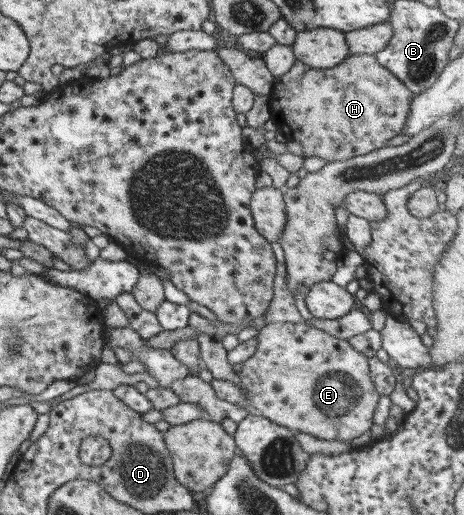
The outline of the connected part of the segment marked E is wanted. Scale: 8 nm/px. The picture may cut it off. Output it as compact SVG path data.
M304 321L266 324L255 337L255 351L242 362L237 373L238 381L246 391L245 400L260 416L294 432L328 441L349 441L372 427L379 393L370 381L367 358L353 349L347 340L334 337Z

